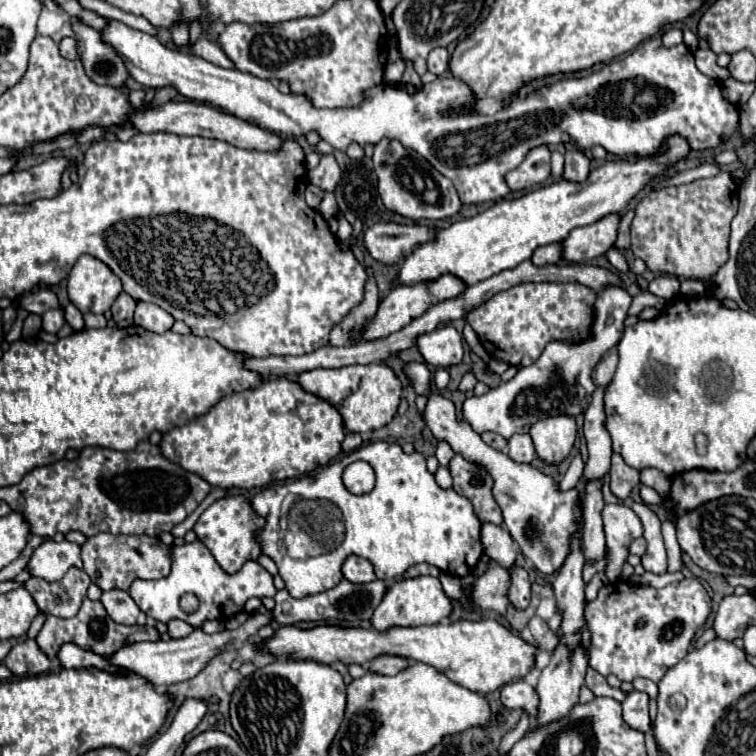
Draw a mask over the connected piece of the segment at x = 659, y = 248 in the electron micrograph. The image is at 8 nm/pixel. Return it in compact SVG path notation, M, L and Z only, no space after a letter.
M719 171L715 177L697 179L679 187L665 187L661 191L651 191L635 205L635 217L631 223L631 251L635 257L643 259L653 273L671 273L689 279L711 279L719 267L727 261L727 245L731 219L737 213L737 185L727 171Z

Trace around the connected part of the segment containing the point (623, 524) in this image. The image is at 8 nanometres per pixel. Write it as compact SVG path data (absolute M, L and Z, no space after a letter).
M605 505L603 527L607 537L607 567L605 575L609 583L623 579L623 565L627 563L629 545L643 535L639 517L627 505Z

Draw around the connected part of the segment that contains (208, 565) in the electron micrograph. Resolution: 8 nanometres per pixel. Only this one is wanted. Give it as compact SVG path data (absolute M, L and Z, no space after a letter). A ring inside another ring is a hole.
M195 541L195 543L185 543L181 547L173 545L171 547L171 559L173 559L173 565L171 565L171 573L169 577L163 577L163 579L155 579L155 581L139 581L135 579L131 589L129 589L129 595L133 597L133 601L137 603L137 607L161 621L161 623L169 623L173 619L181 619L181 621L187 621L191 627L201 627L205 621L225 621L233 615L237 615L247 599L251 597L275 597L275 585L273 585L273 577L255 561L249 561L243 565L241 571L237 571L235 575L227 575L219 565L217 561L213 559L211 551L201 543L201 541ZM183 593L195 593L199 597L199 609L195 613L183 613L179 609L179 597Z

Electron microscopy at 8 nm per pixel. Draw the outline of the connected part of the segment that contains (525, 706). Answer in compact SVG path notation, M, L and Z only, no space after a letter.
M519 679L501 689L501 701L509 709L521 709L533 721L537 719L537 691L527 681Z

